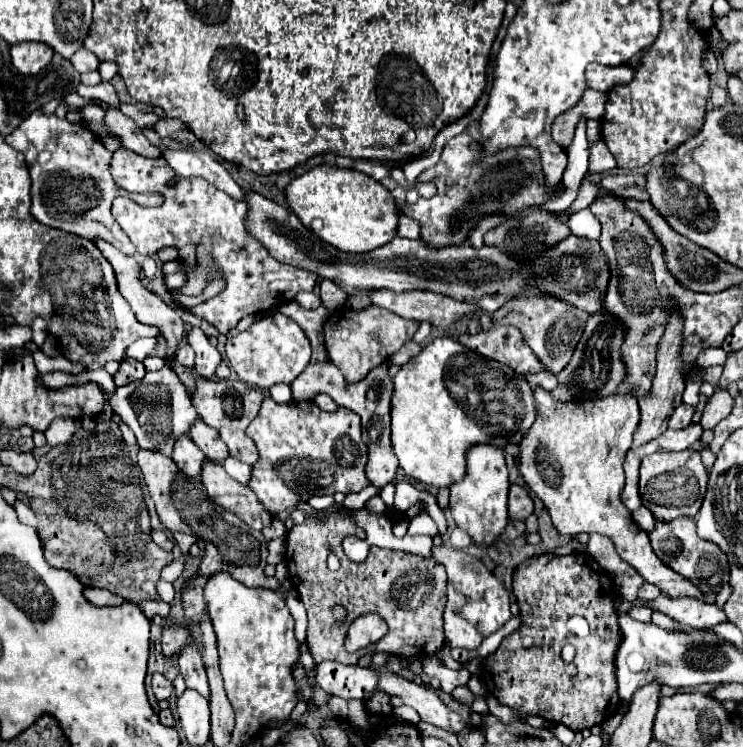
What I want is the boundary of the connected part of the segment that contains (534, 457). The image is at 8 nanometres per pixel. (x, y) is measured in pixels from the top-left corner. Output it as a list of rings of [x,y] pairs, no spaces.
[[[535,388],[535,404],[537,422],[529,432],[525,432],[519,444],[519,472],[525,478],[527,488],[543,500],[559,534],[575,536],[581,532],[597,532],[607,536],[615,544],[617,554],[641,572],[645,582],[657,584],[663,594],[673,598],[693,596],[705,602],[715,602],[715,596],[701,594],[697,586],[657,558],[649,544],[649,534],[637,528],[631,512],[621,502],[621,490],[625,486],[623,456],[631,448],[633,432],[639,426],[639,406],[633,392],[587,400],[577,406],[557,404],[547,390]]]

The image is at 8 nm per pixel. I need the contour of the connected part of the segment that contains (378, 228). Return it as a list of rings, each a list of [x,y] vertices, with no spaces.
[[[319,164],[297,176],[285,190],[291,210],[309,230],[319,230],[319,238],[341,252],[363,254],[375,250],[397,236],[399,208],[391,192],[371,176],[353,168]]]

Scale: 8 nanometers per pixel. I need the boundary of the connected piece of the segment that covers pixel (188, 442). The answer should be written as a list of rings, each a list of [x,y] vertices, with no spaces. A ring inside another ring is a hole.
[[[181,436],[175,444],[173,450],[173,462],[177,464],[177,468],[189,476],[189,478],[199,478],[201,474],[201,464],[203,464],[205,456],[203,452],[193,444],[193,440],[189,436]]]

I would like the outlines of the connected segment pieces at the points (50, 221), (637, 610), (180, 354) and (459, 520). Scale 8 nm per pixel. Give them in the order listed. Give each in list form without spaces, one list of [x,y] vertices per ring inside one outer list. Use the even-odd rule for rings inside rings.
[[[41,108],[31,112],[15,132],[5,136],[5,142],[25,154],[29,172],[33,176],[31,188],[31,214],[45,226],[59,228],[83,238],[103,238],[123,254],[133,256],[135,246],[129,236],[121,230],[121,226],[111,216],[111,202],[115,196],[131,196],[137,204],[161,204],[161,194],[133,196],[119,188],[109,174],[111,152],[103,146],[103,142],[89,128],[81,124],[71,124],[65,118],[57,118],[55,114],[45,114]],[[41,152],[49,152],[51,158],[41,166],[37,156]]]
[[[641,604],[641,606],[633,606],[631,610],[629,610],[629,616],[633,616],[635,620],[639,620],[639,622],[651,622],[651,616],[653,616],[653,608],[649,608],[649,606],[645,606],[645,604]]]
[[[181,342],[179,350],[177,350],[177,360],[179,360],[183,366],[187,366],[187,368],[191,368],[191,366],[193,366],[195,352],[193,352],[193,348],[191,348],[187,342]]]
[[[473,446],[467,452],[467,476],[449,486],[451,490],[451,514],[455,524],[467,532],[473,542],[491,546],[505,532],[509,522],[507,494],[509,494],[509,474],[503,452],[493,446]]]

